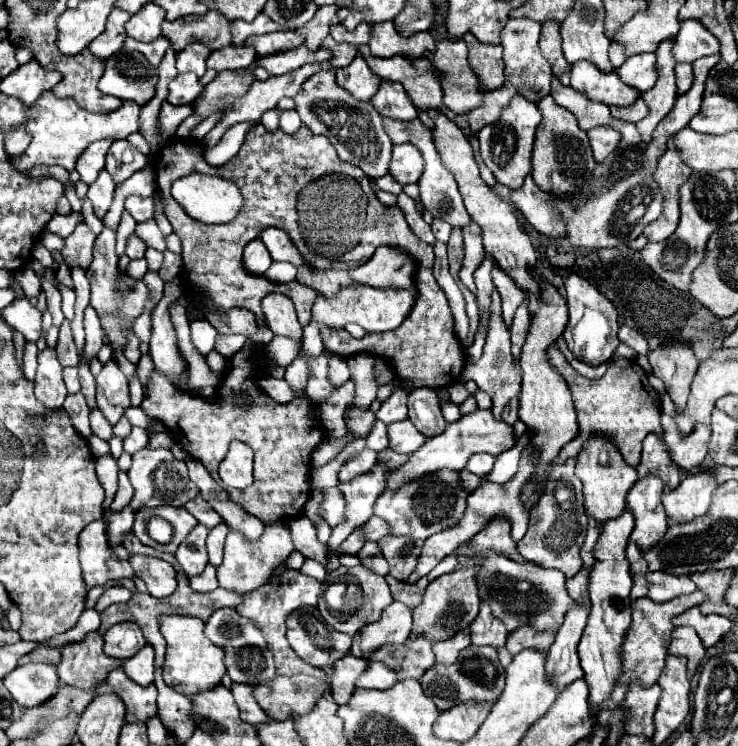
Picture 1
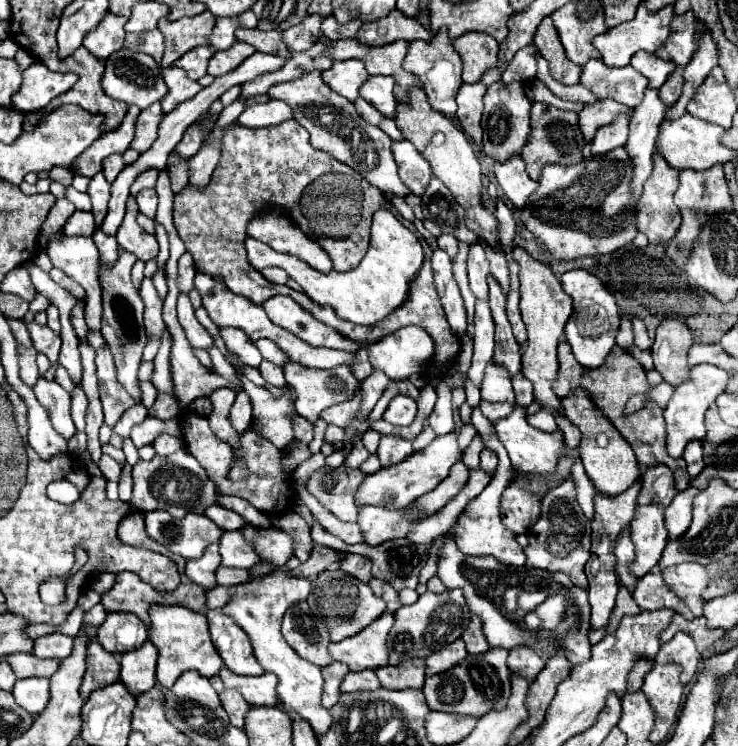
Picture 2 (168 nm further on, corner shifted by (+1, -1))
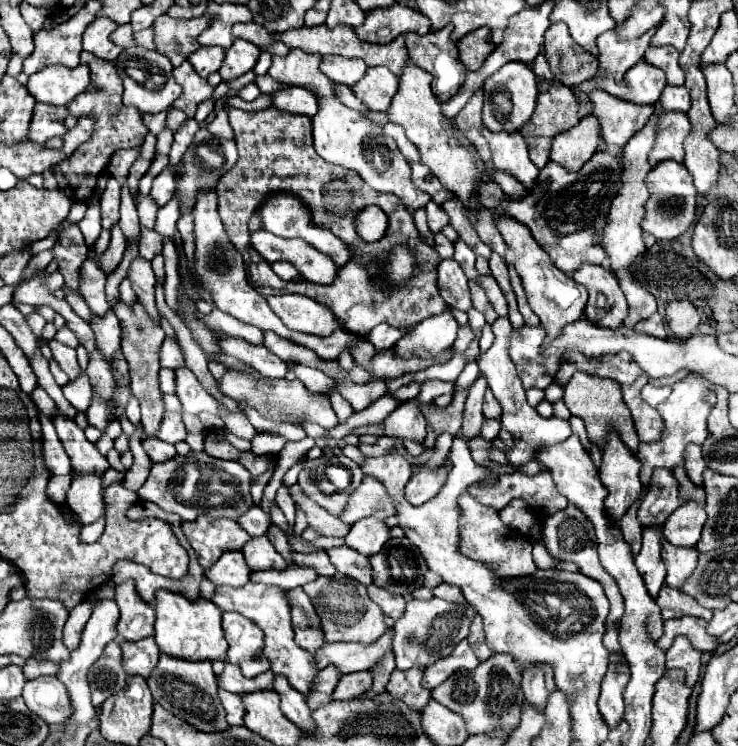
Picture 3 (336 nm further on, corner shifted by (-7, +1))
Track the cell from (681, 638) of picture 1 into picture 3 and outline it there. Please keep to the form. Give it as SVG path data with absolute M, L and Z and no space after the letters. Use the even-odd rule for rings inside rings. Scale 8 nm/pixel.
M678 636L676 642L666 652L666 668L682 668L686 670L686 684L692 688L700 678L702 652L692 646L686 636Z

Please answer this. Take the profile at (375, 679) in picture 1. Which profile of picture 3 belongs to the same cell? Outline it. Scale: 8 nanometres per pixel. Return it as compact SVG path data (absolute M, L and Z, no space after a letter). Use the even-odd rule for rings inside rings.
M354 672L354 674L344 674L334 690L334 700L348 700L356 698L372 688L372 672Z

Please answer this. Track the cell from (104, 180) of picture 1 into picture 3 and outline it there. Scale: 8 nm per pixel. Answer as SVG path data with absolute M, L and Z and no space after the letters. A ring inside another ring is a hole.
M110 176L104 192L100 194L100 212L102 212L102 228L110 230L114 222L118 222L118 204L120 204L120 184L114 176Z

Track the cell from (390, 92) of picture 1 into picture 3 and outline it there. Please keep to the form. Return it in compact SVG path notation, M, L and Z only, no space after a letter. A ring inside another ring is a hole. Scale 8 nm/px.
M384 66L368 68L366 76L352 90L370 110L384 112L398 92L398 78Z

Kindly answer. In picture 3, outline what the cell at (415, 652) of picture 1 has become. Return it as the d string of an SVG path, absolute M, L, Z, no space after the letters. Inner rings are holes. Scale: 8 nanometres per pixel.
M418 666L404 670L404 672L394 670L390 674L390 682L388 682L386 690L394 698L404 700L414 710L422 710L430 700L430 692L422 686L422 676L424 676L424 670L418 668Z

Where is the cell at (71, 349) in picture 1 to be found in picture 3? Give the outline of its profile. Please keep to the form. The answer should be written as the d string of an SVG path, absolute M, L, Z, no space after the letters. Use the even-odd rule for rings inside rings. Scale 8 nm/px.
M84 346L76 348L78 352L78 364L80 364L80 376L76 378L76 382L72 380L70 384L66 384L64 396L66 400L78 410L78 413L85 413L86 408L90 406L90 398L92 398L92 386L90 386L90 378L86 374L86 366L88 366L88 352L84 350Z

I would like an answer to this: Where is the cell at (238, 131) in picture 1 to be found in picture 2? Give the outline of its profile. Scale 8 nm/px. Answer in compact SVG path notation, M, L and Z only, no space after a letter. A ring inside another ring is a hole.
M268 100L264 104L250 106L242 112L238 118L238 124L244 124L248 128L264 128L264 126L276 126L292 118L292 108L284 104L282 100Z

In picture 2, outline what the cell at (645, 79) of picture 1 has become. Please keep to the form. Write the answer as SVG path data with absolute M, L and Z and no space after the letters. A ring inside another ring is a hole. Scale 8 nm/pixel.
M636 52L632 56L630 66L648 78L650 88L660 88L666 82L666 78L670 76L670 72L676 70L676 64L668 64L650 52Z

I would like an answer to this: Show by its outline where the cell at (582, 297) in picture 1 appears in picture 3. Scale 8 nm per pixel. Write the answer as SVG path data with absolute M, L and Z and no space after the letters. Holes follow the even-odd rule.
M594 264L580 266L580 270L576 270L572 278L578 284L586 286L590 294L584 308L586 320L600 328L618 330L628 316L626 298L618 284L618 278L610 270Z

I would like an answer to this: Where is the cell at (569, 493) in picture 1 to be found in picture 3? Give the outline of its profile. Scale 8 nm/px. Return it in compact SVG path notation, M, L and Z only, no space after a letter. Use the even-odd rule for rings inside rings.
M568 504L564 510L546 516L544 526L542 526L542 542L544 542L544 546L546 546L546 550L548 550L548 554L552 558L558 558L562 562L574 562L574 564L578 564L580 572L584 576L594 578L594 580L598 580L602 584L604 594L610 600L610 614L606 618L606 631L602 641L609 652L619 653L621 647L618 639L618 624L620 624L620 618L624 614L624 602L622 602L622 596L620 596L620 590L618 590L614 578L602 568L602 564L598 560L598 554L596 554L596 536L594 536L592 522L588 520L588 516L580 508L576 508L574 504Z

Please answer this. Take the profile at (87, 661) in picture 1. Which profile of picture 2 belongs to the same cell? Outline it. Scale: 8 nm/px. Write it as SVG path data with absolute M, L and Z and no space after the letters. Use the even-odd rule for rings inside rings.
M98 642L88 644L88 656L86 656L86 674L80 688L82 698L88 698L94 690L100 690L120 678L120 664L118 658L104 650Z

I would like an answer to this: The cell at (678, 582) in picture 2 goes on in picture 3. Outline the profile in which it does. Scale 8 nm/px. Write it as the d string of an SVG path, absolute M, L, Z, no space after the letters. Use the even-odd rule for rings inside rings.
M662 540L662 558L666 562L666 584L682 590L682 586L692 576L698 564L698 552L694 548L672 546L668 540Z

